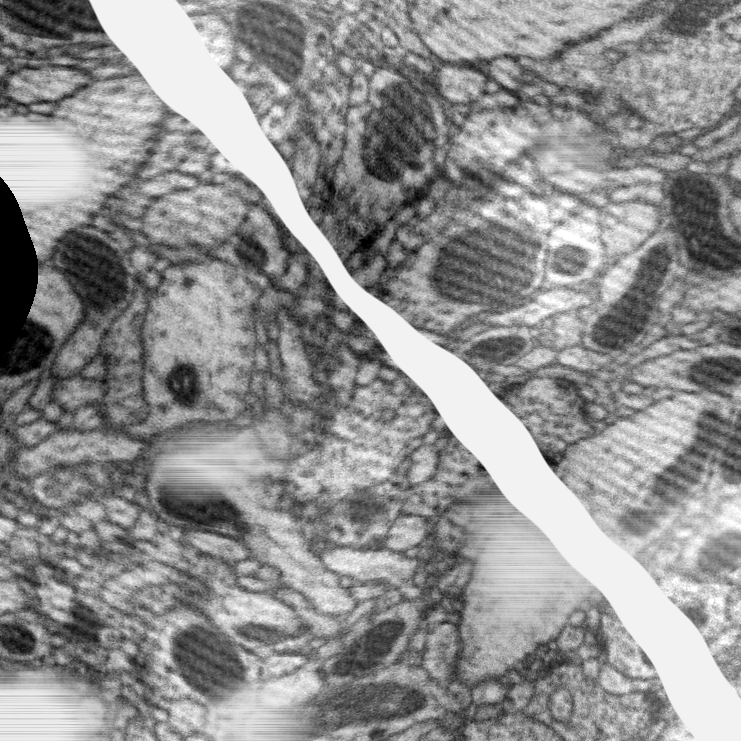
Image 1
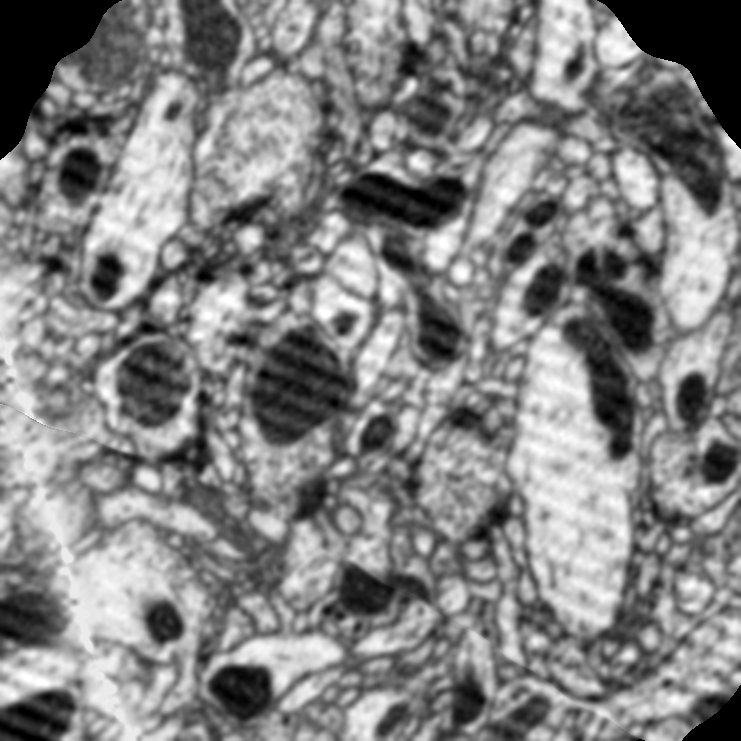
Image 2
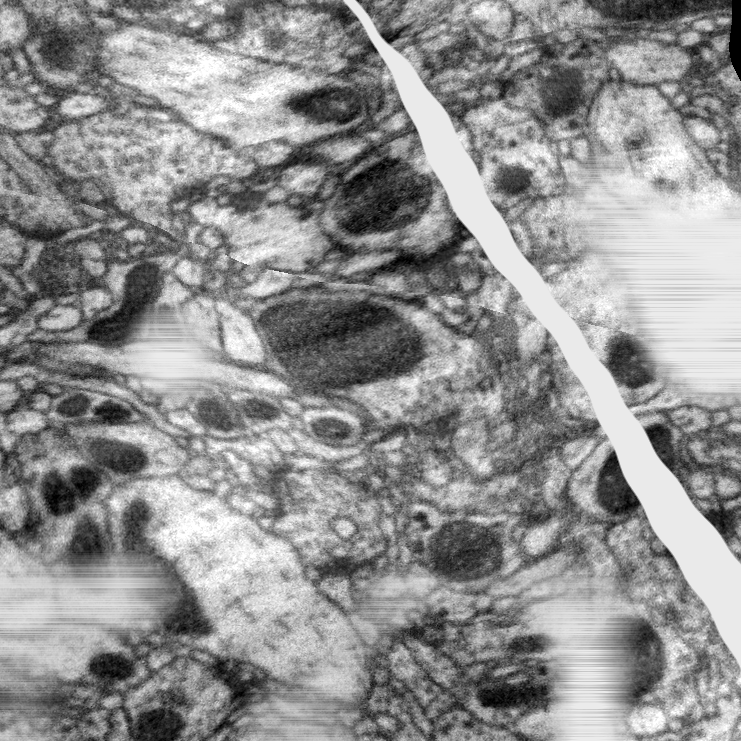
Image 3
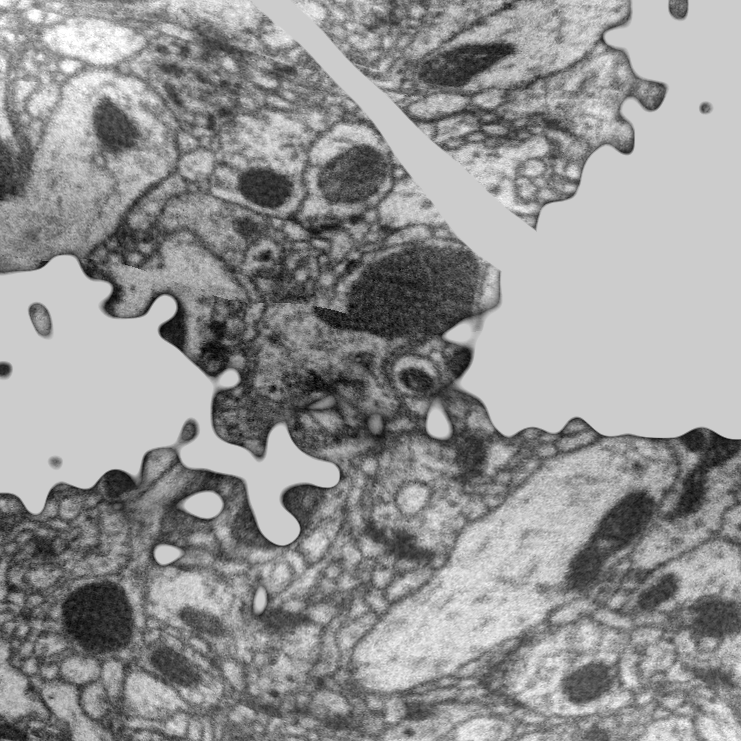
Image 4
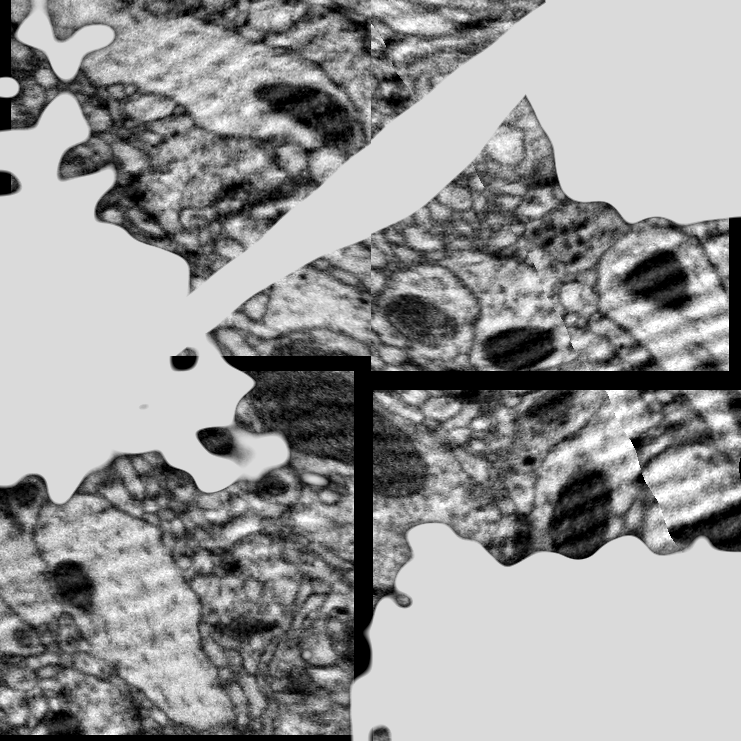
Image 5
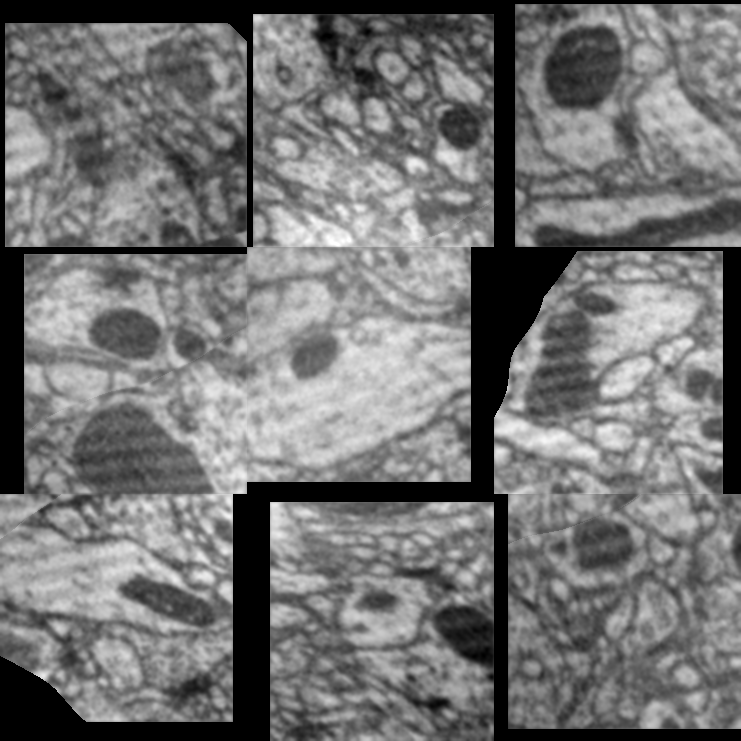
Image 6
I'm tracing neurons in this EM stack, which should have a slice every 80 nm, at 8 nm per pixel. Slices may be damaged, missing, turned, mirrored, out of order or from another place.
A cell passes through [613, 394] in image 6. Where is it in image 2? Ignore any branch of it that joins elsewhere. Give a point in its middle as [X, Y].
[633, 174]

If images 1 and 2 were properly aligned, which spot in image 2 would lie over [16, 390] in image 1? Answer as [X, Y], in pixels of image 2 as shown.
[76, 734]

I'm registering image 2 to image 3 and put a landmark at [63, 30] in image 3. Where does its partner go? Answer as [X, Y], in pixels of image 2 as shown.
[193, 23]

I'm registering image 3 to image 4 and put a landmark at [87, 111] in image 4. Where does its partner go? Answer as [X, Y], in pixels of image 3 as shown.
[655, 134]

